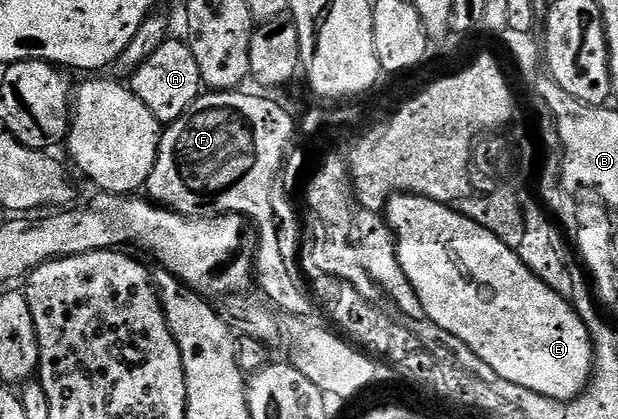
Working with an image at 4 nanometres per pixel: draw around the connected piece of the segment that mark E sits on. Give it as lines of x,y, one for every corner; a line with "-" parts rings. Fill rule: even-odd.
399,192
385,205
383,213
393,229
397,261
407,274
407,282
415,290
426,311
426,320
454,335
483,362
491,366
499,381
515,383
535,394
572,402
584,393
593,378
593,343
583,318
566,297
544,284
527,270
514,249
509,248
491,230
471,222
456,207
440,204
426,196
410,196

